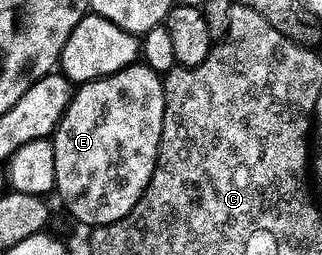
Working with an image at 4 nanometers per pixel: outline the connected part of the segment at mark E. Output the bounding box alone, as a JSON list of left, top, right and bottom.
[51,63,165,227]

